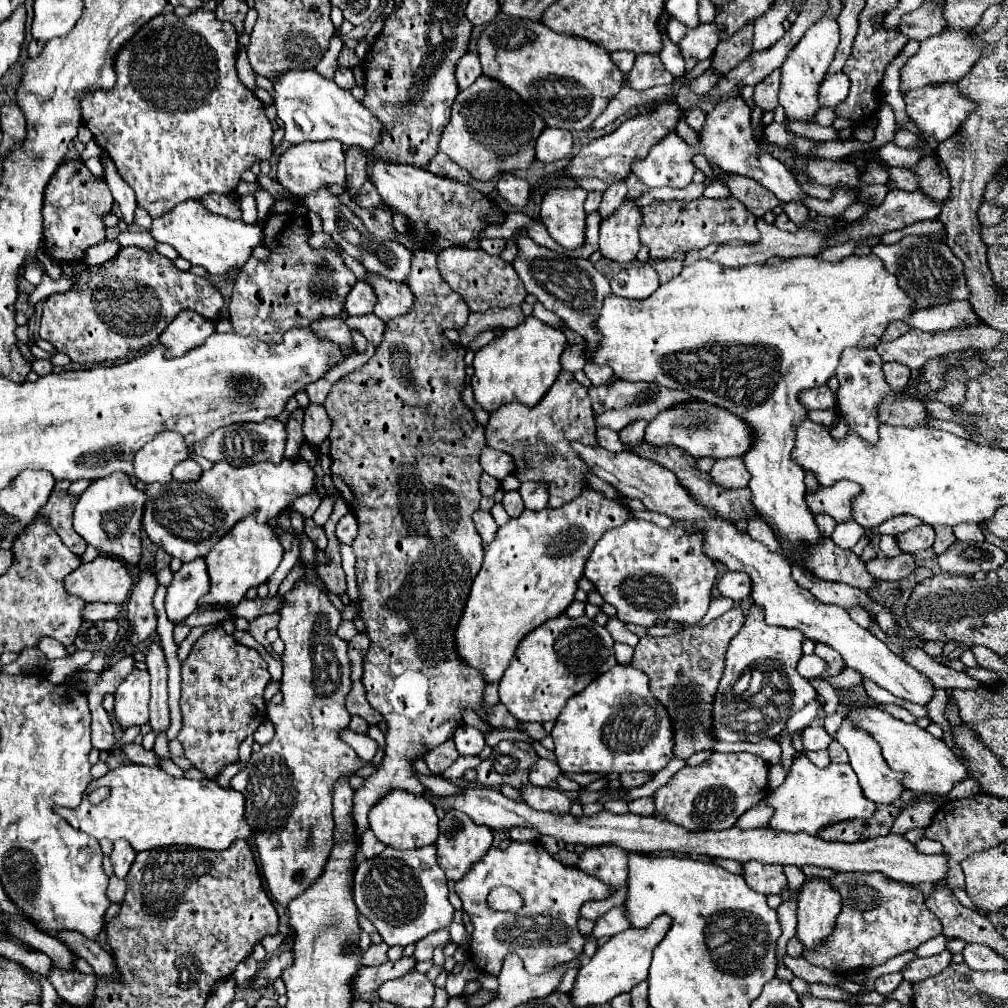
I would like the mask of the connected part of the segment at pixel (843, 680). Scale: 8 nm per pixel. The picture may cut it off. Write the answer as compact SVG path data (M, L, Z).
M844 667L840 673L826 677L826 681L828 681L834 689L848 689L848 687L852 687L852 685L862 683L862 675L860 675L858 671L852 671L852 669Z

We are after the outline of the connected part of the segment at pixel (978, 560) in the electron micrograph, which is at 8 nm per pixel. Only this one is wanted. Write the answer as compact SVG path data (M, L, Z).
M956 541L946 553L938 557L942 571L952 575L974 575L978 571L992 571L1006 561L1006 551L994 543L964 543Z

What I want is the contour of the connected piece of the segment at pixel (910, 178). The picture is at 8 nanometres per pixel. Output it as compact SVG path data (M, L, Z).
M886 167L890 173L890 179L896 183L898 189L904 191L916 191L920 177L916 173L912 173L910 169L902 169L902 167Z

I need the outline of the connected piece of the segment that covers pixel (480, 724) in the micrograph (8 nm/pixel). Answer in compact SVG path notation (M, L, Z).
M464 709L462 711L462 719L466 725L470 725L479 729L486 736L490 728L486 725L472 709Z

